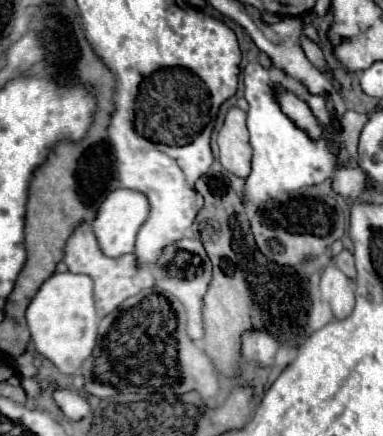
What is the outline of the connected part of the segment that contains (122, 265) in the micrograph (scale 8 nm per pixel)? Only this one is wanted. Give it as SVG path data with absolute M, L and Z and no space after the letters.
M80 222L80 226L70 234L64 246L64 264L68 266L70 272L76 274L86 274L94 280L94 304L96 304L96 314L98 318L108 316L112 310L116 310L126 298L138 294L144 288L154 286L154 276L150 274L148 266L140 266L136 262L136 254L124 254L120 258L108 258L102 254L98 248L96 236L92 232L90 222Z

